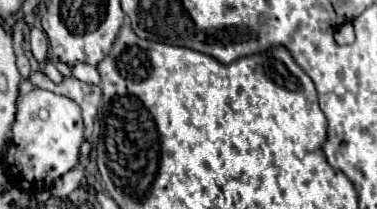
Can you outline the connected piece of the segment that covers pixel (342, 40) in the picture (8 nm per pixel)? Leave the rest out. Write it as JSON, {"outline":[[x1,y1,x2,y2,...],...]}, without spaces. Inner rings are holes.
{"outline":[[348,21,348,23,344,23,344,25,336,31,336,43,346,45,346,43,352,43,352,41,354,41,354,27,352,27,352,23]]}

